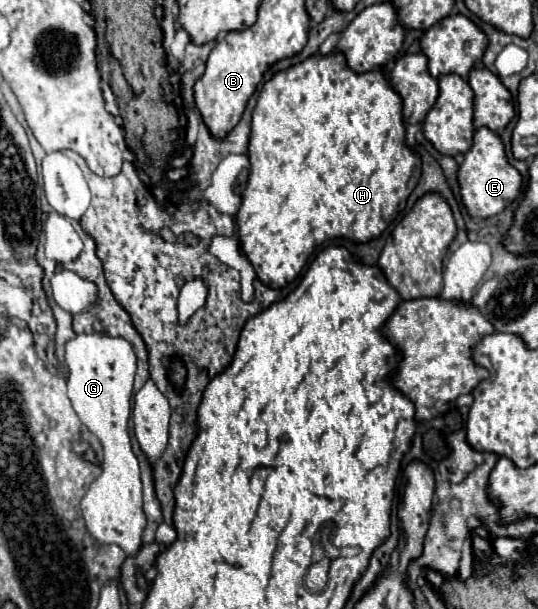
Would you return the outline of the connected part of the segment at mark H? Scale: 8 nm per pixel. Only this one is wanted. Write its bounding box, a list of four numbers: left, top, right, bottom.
[235,53,421,289]

